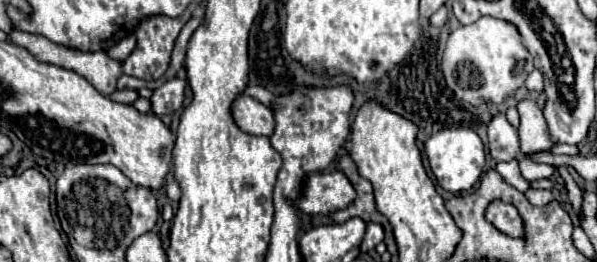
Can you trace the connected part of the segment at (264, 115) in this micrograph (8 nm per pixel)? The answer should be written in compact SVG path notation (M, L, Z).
M239 94L231 104L231 116L235 124L247 134L273 134L273 112L269 106L253 100L247 94Z

